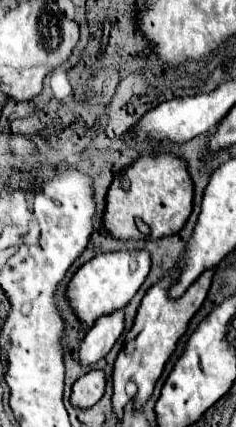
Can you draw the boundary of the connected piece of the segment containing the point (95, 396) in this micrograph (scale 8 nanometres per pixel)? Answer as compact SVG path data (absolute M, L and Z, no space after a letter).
M91 370L87 376L81 376L73 384L71 404L77 408L89 408L101 400L103 392L105 392L105 372L103 370Z

